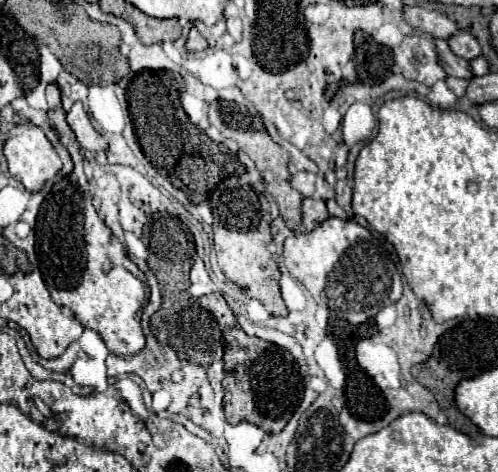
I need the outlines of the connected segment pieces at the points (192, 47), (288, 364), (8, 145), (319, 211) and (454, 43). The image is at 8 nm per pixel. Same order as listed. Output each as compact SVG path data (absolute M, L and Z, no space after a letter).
M196 27L190 29L190 35L188 35L188 41L186 41L186 49L188 51L204 51L208 47L208 41L198 33Z
M248 339L248 343L232 341L224 351L226 377L224 385L224 413L228 423L236 425L240 421L254 423L262 427L266 433L280 433L284 425L290 421L292 413L298 407L300 395L304 391L302 375L294 357L272 343L260 339Z
M16 125L10 129L8 139L4 143L4 155L8 161L8 171L12 177L16 177L28 191L36 193L42 191L46 181L52 179L60 169L62 169L62 161L58 157L58 153L54 151L52 143L48 141L48 137L44 135L44 131L36 125Z
M304 199L304 203L302 203L302 227L306 231L314 231L328 217L330 215L328 215L328 209L326 209L324 201Z
M458 31L458 35L454 35L454 37L448 39L448 45L450 45L450 49L458 57L468 59L468 61L472 61L472 59L476 59L476 57L482 55L482 47L474 39L474 35L470 35L468 31Z

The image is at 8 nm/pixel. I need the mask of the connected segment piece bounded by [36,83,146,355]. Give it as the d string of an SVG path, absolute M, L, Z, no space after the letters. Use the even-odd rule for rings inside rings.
M56 83L46 87L48 119L56 131L60 143L70 151L74 171L66 179L54 183L52 191L44 199L36 219L36 255L44 283L52 295L52 301L60 307L74 311L76 319L100 333L106 347L114 355L136 355L144 349L146 337L142 331L142 305L144 283L130 270L140 270L128 257L122 243L98 217L92 195L88 191L88 179L82 169L80 145L74 131L66 123L62 109L62 93Z

